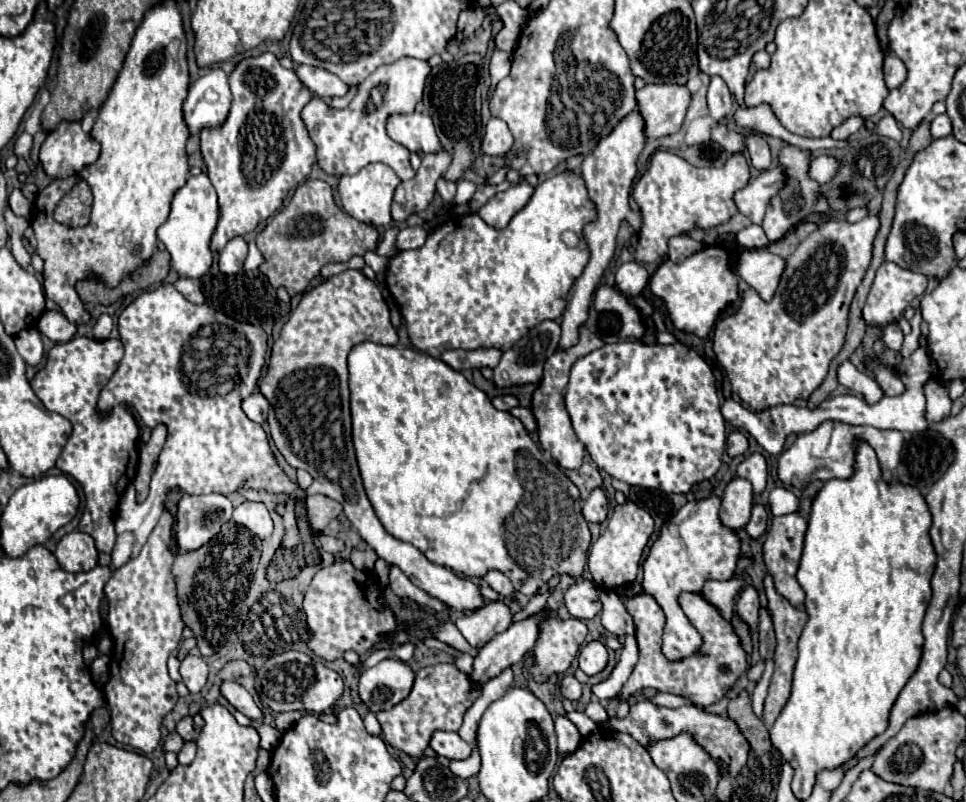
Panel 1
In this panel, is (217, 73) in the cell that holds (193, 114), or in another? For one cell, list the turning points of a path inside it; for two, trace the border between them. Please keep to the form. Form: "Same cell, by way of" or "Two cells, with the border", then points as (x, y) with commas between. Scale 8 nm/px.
Same cell, by way of (203, 110), (224, 107)

